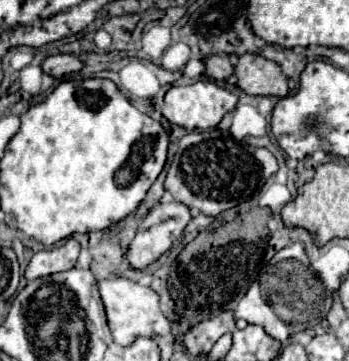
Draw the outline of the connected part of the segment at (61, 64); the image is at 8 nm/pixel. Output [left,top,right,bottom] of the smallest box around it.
[41,54,83,78]

